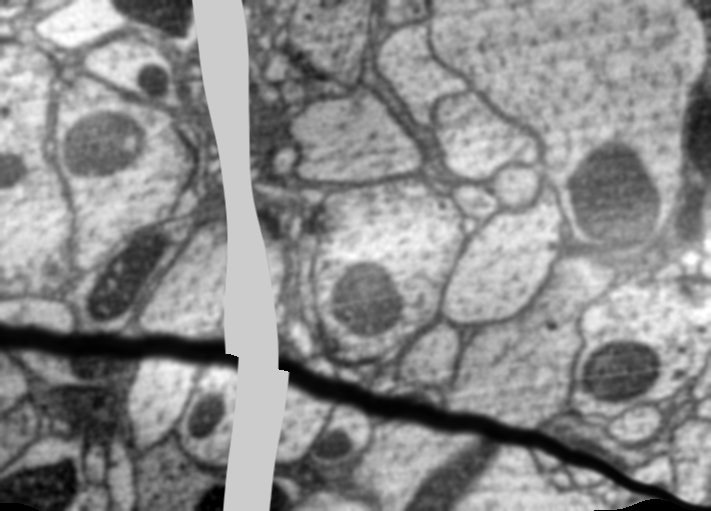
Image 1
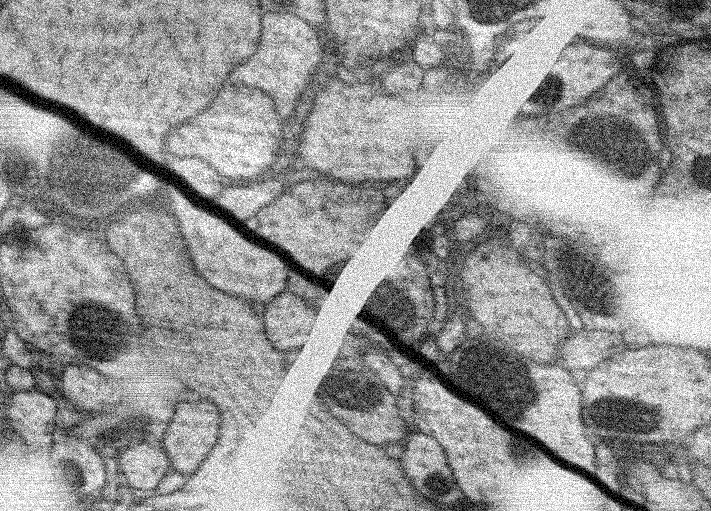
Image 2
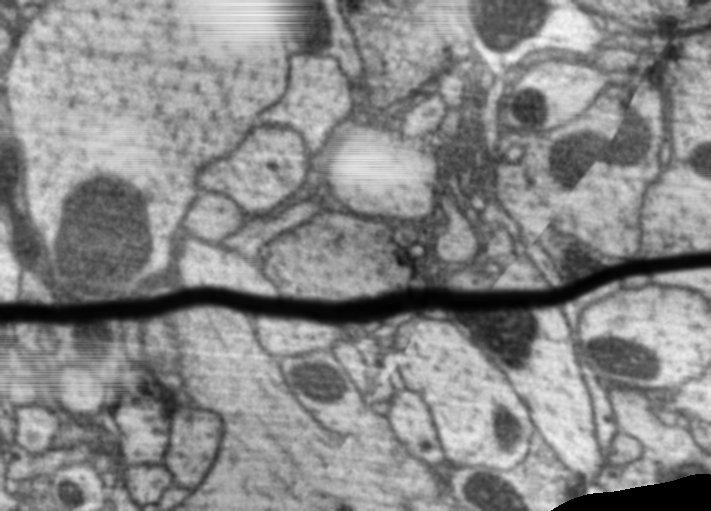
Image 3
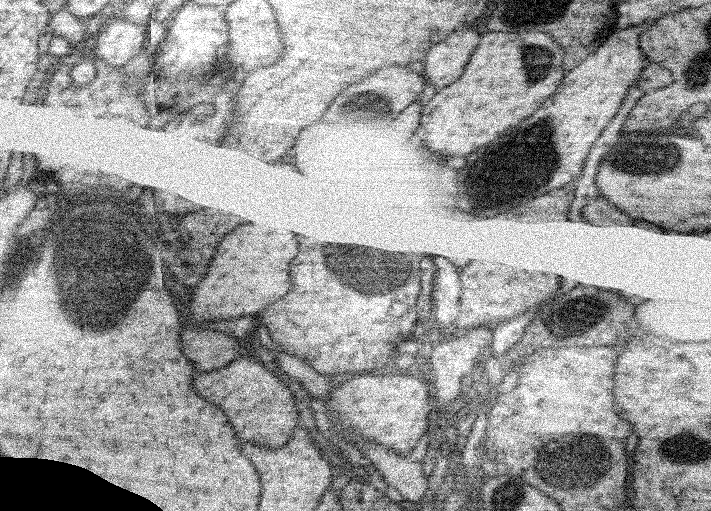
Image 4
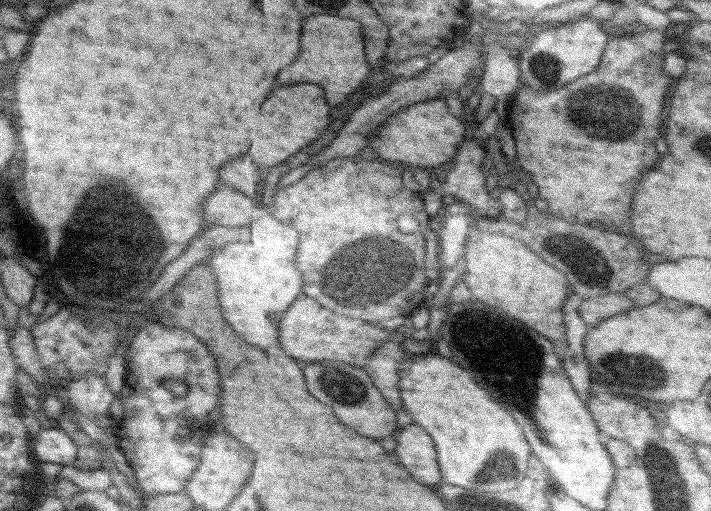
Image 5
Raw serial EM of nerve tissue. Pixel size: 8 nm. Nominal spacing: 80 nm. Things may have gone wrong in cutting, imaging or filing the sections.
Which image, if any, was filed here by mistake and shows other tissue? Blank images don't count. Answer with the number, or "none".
none

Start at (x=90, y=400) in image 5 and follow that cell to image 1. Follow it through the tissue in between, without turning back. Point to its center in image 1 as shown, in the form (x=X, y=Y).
(x=638, y=424)

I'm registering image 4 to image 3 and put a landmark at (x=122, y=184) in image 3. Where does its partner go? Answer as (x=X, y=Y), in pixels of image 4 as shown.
(x=109, y=332)

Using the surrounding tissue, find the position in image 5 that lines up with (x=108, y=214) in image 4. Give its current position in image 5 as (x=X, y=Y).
(x=110, y=283)

